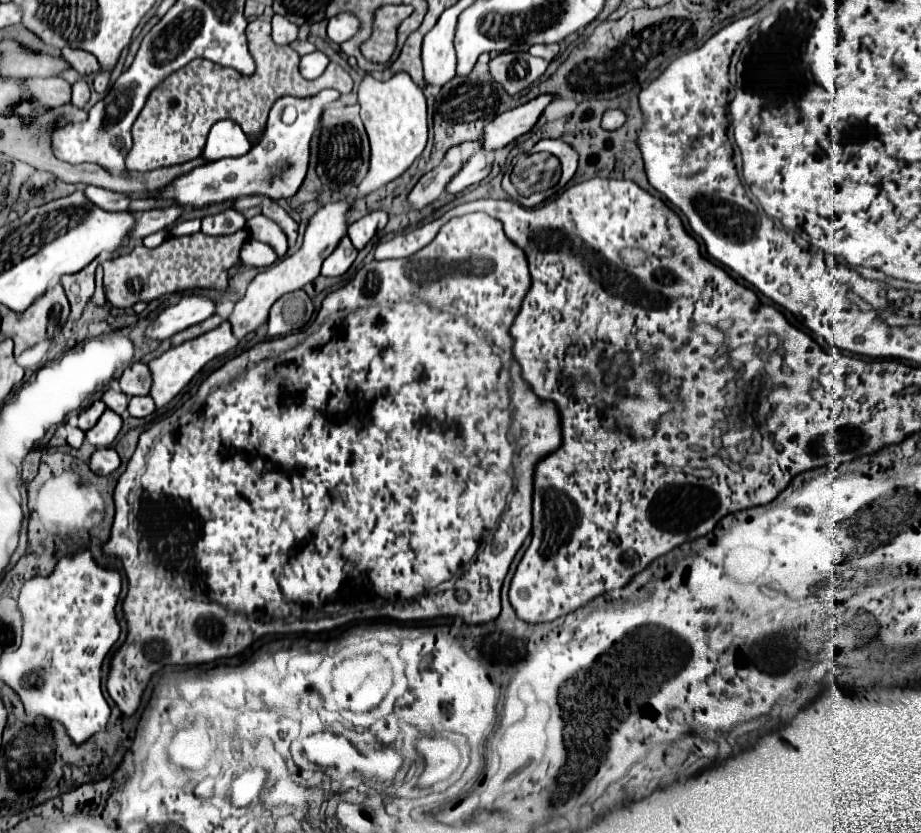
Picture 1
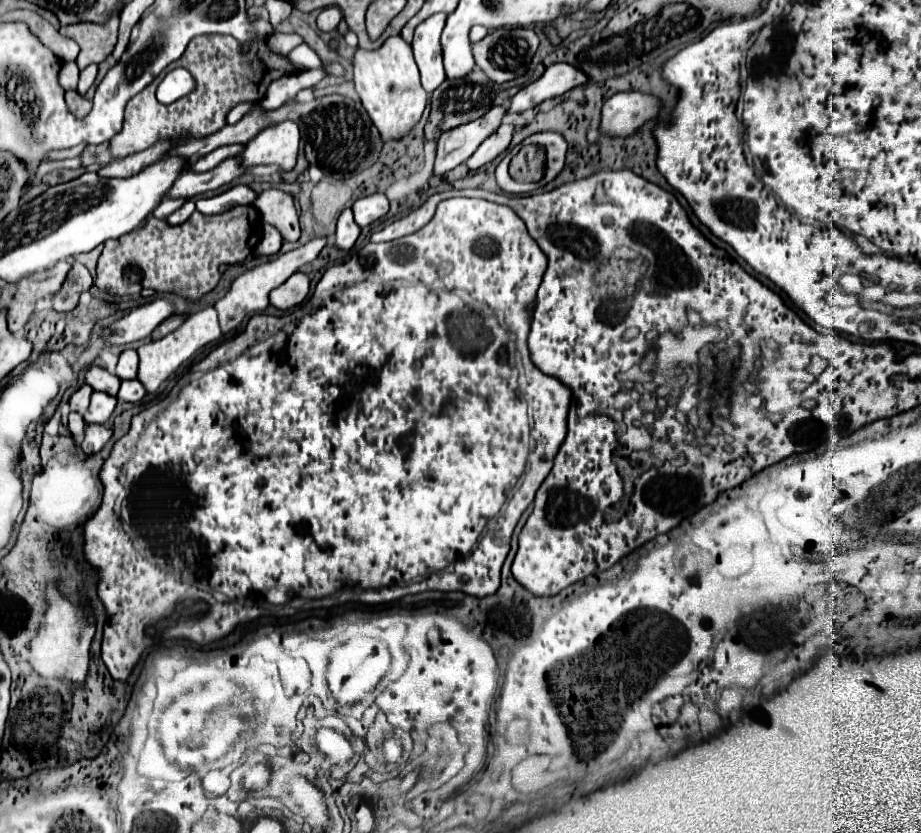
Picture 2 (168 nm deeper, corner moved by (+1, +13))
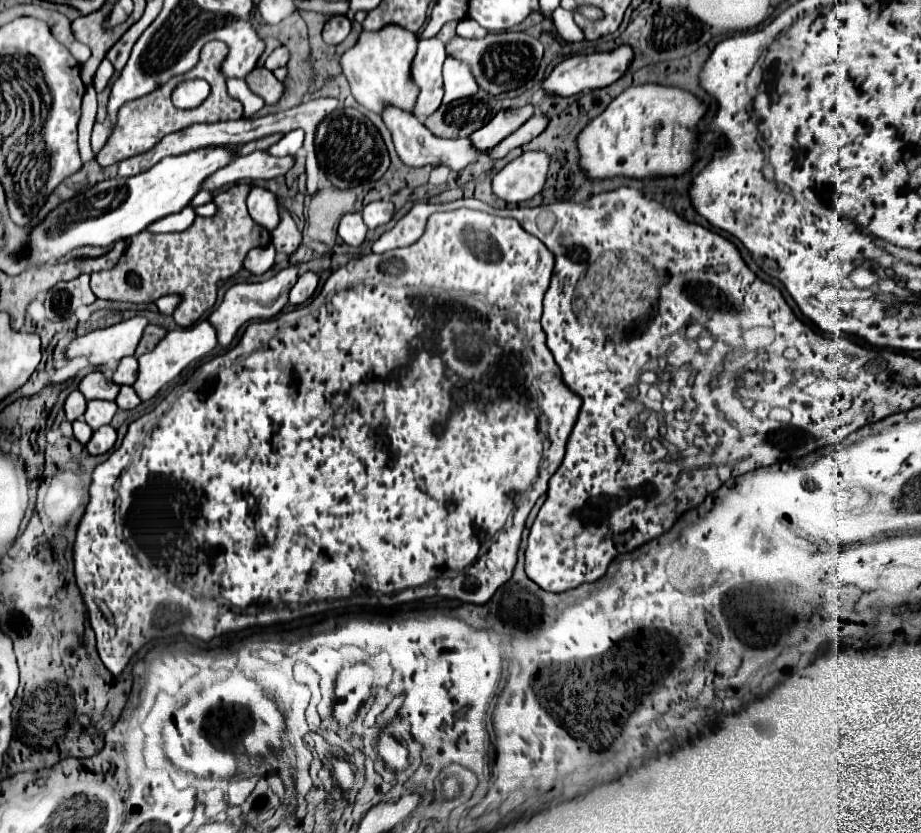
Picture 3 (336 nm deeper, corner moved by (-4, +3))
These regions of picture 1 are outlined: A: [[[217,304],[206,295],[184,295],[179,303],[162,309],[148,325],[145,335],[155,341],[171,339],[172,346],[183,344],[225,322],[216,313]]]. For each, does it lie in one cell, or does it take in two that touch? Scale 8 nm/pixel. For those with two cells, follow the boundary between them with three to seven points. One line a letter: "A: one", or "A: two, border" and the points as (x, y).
A: two, border (215, 313), (198, 323), (185, 327), (170, 338)

